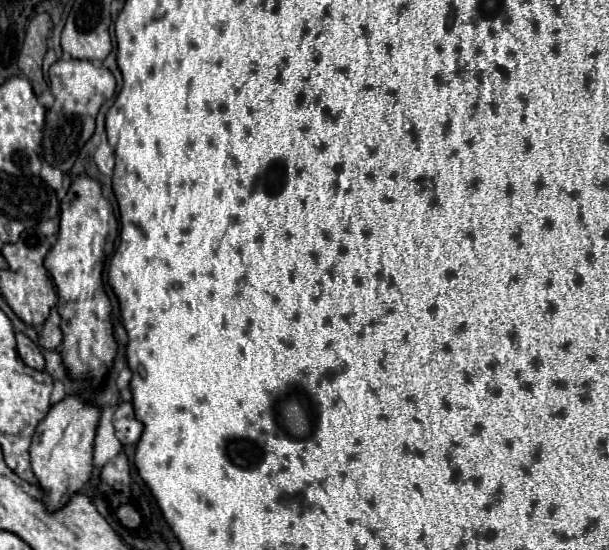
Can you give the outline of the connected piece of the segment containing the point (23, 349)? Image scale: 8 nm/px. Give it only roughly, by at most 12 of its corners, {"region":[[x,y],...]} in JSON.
{"region":[[16,332],[18,354],[36,370],[44,370],[44,356],[22,332]]}

